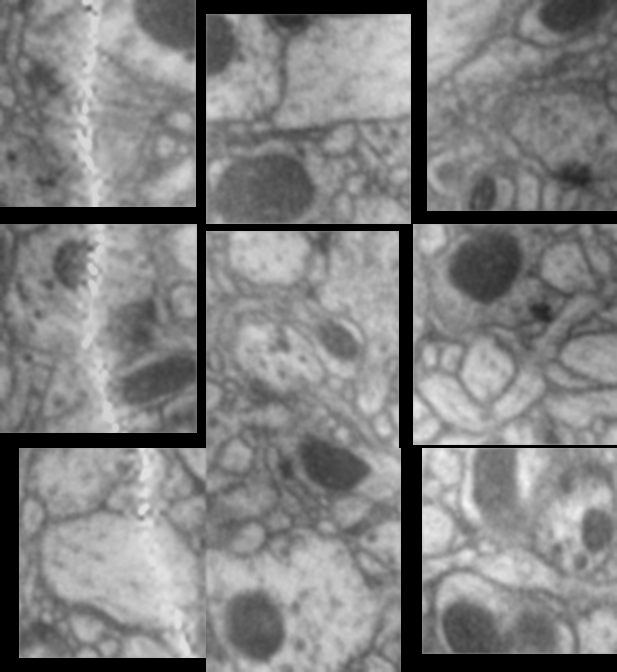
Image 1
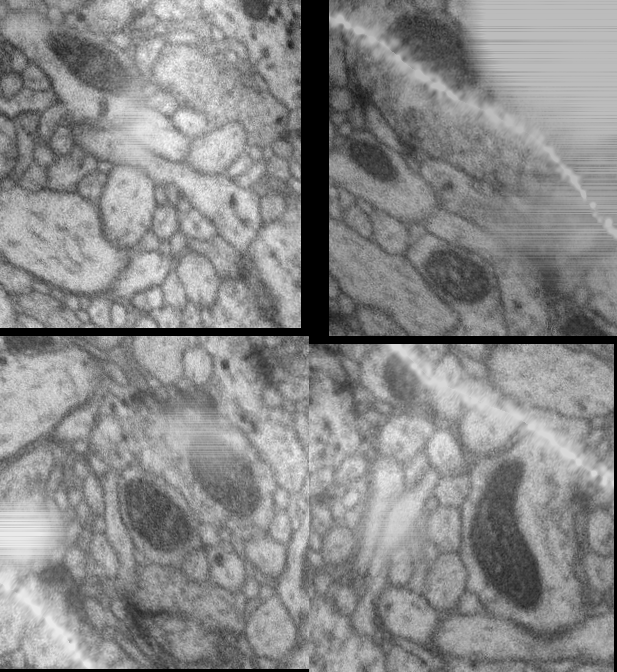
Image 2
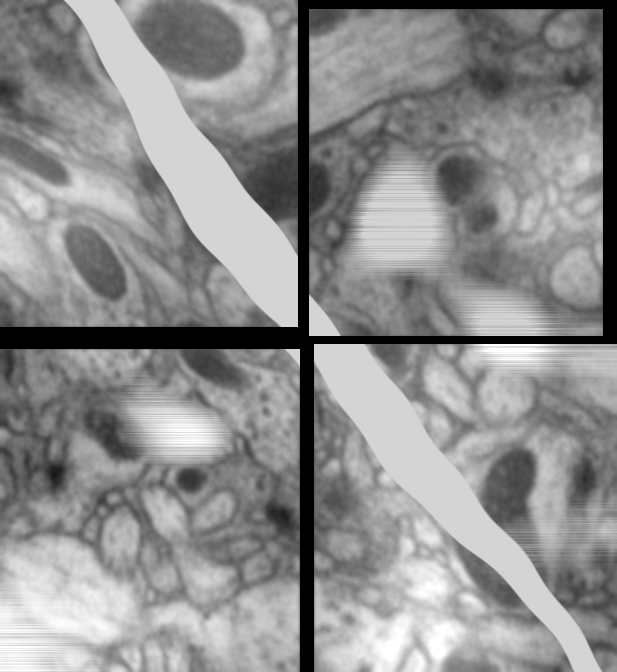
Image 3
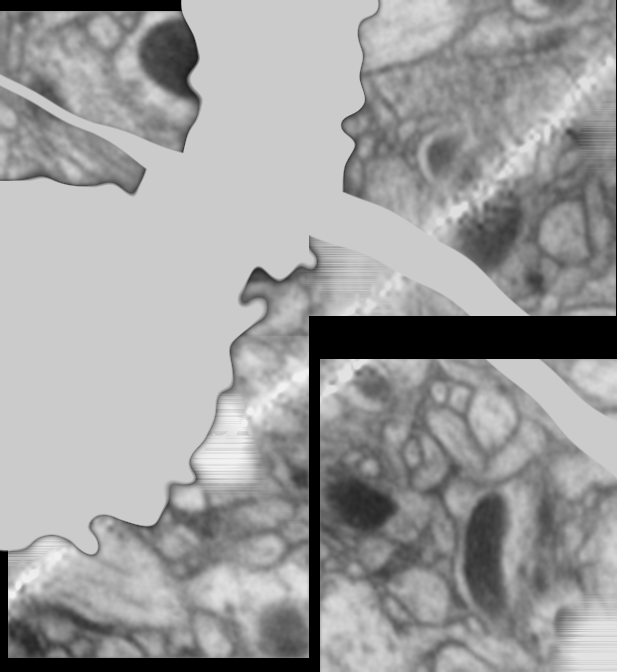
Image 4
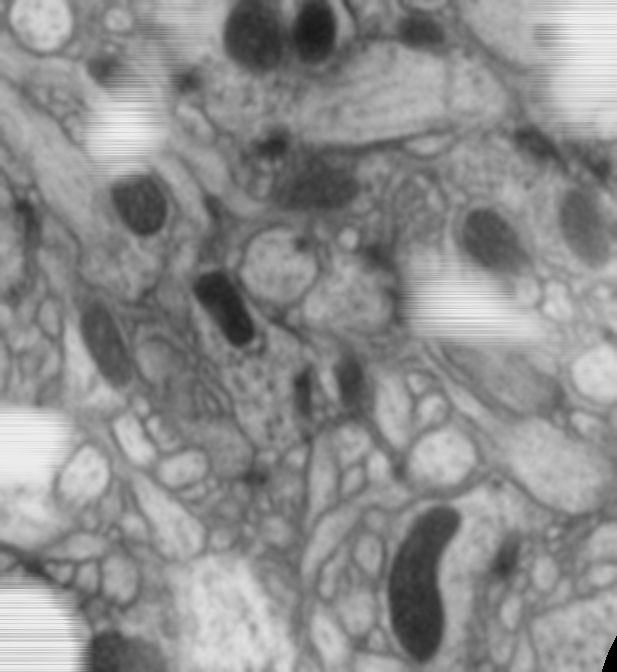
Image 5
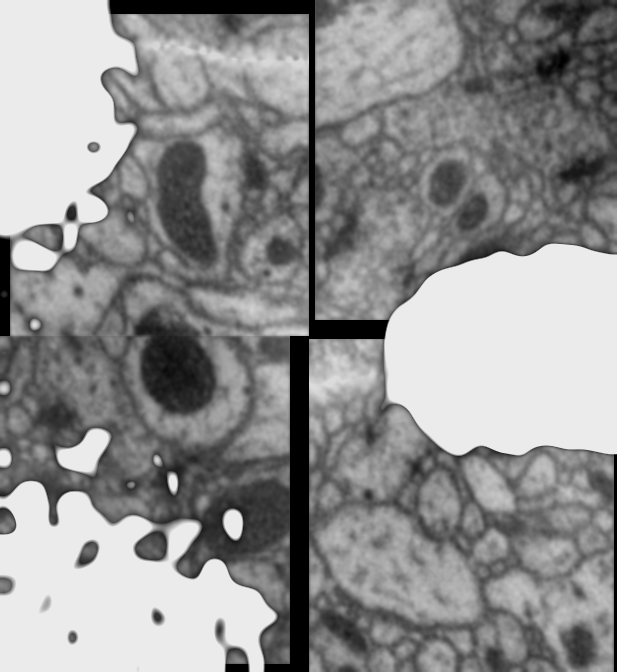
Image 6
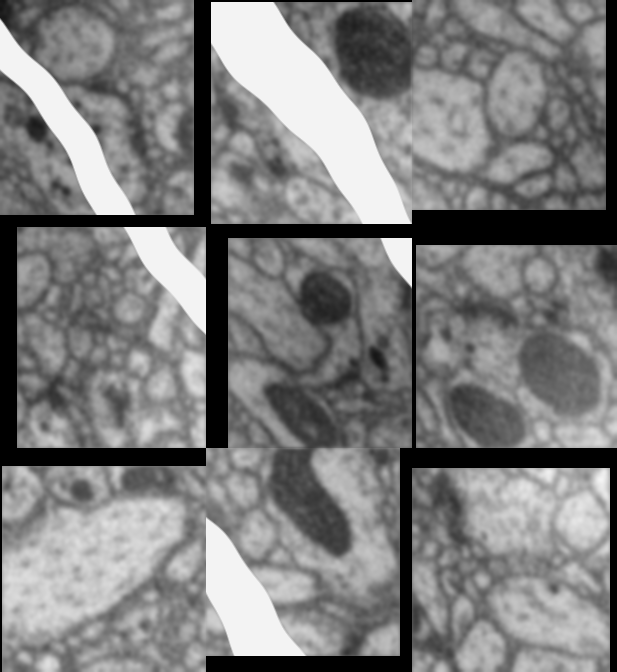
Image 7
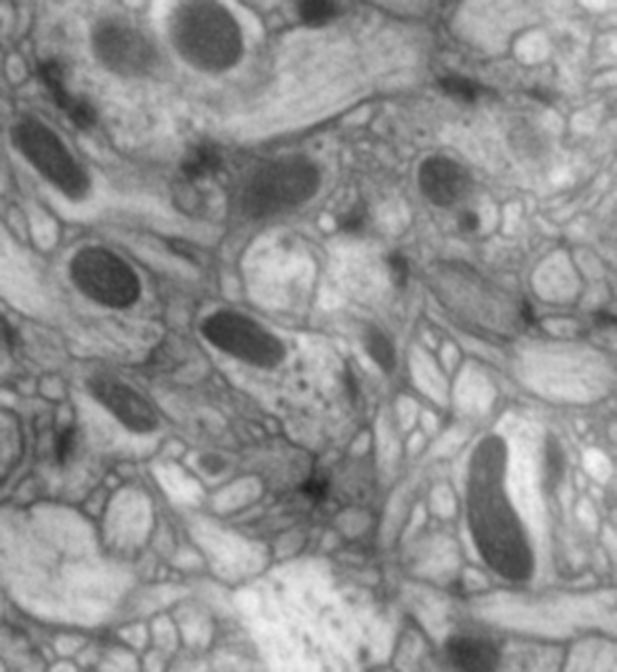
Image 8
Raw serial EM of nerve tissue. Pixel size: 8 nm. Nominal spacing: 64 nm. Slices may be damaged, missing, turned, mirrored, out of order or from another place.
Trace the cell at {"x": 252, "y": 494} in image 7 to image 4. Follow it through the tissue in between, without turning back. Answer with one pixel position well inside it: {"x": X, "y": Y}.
{"x": 444, "y": 533}

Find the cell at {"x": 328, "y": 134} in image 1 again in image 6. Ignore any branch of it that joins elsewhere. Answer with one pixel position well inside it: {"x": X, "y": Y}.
{"x": 365, "y": 128}

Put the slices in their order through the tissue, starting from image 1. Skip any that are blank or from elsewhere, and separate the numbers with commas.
1, 4, 6, 3, 8, 5, 2, 7

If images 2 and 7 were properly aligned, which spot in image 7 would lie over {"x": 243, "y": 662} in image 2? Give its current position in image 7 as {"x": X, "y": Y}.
{"x": 551, "y": 550}

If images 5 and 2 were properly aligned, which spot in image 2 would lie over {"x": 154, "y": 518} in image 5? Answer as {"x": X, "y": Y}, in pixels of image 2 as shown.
{"x": 207, "y": 206}

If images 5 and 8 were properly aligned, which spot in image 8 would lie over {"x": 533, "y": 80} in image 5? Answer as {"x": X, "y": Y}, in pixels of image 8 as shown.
{"x": 431, "y": 28}

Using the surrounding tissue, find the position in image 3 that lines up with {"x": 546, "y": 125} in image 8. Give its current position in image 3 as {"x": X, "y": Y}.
{"x": 576, "y": 110}

